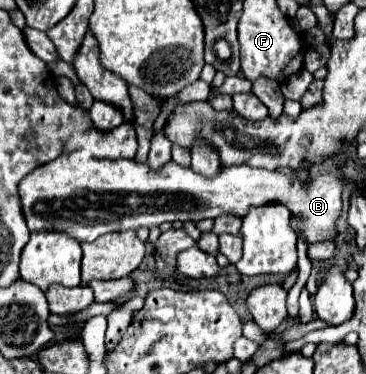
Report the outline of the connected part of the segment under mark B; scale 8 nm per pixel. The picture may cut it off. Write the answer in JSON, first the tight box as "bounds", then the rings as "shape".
{"bounds":[19,151,343,245],"shape":[[[81,151],[59,155],[57,159],[31,171],[19,183],[19,199],[21,199],[27,227],[31,231],[67,231],[67,235],[77,237],[77,241],[93,241],[113,231],[127,231],[127,229],[137,231],[139,227],[151,229],[165,221],[173,223],[173,221],[215,219],[223,213],[243,219],[249,213],[249,207],[279,203],[279,205],[287,205],[287,209],[291,211],[289,223],[299,237],[303,237],[309,245],[323,243],[337,237],[337,219],[341,217],[341,209],[343,209],[341,193],[343,193],[343,177],[337,173],[319,173],[315,177],[299,179],[297,175],[285,175],[279,171],[237,165],[237,167],[221,167],[219,175],[209,179],[173,161],[161,167],[159,171],[153,171],[149,169],[147,163],[135,163],[127,159],[119,159],[119,161],[95,159],[95,157],[85,157]]]}

